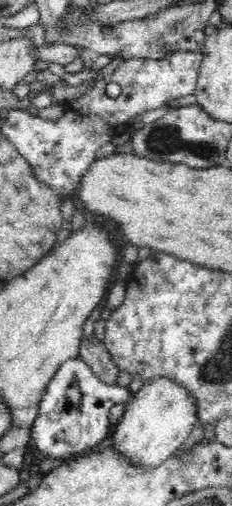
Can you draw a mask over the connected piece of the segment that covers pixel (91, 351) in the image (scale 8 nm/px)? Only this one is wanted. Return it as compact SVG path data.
M83 335L79 359L89 364L99 379L115 387L120 371L101 340Z

